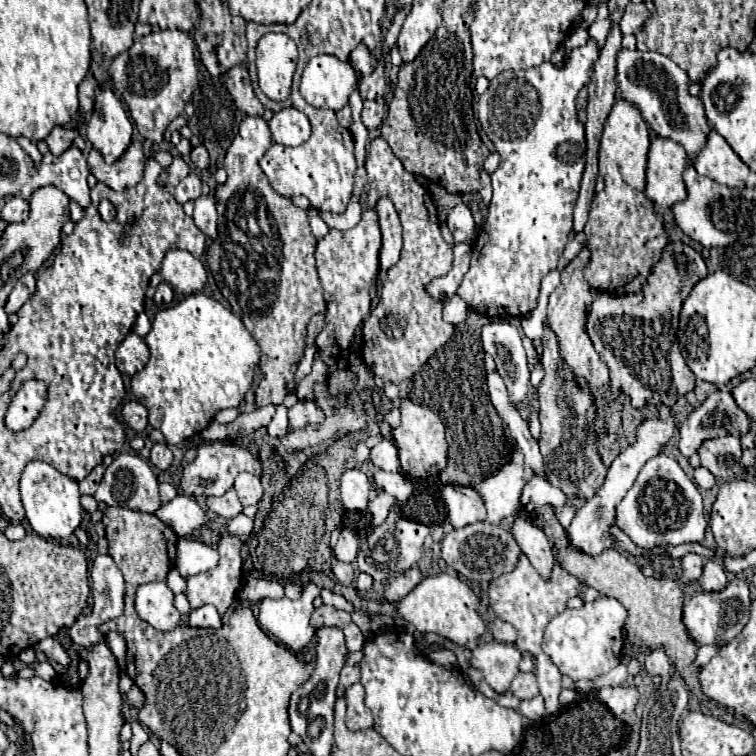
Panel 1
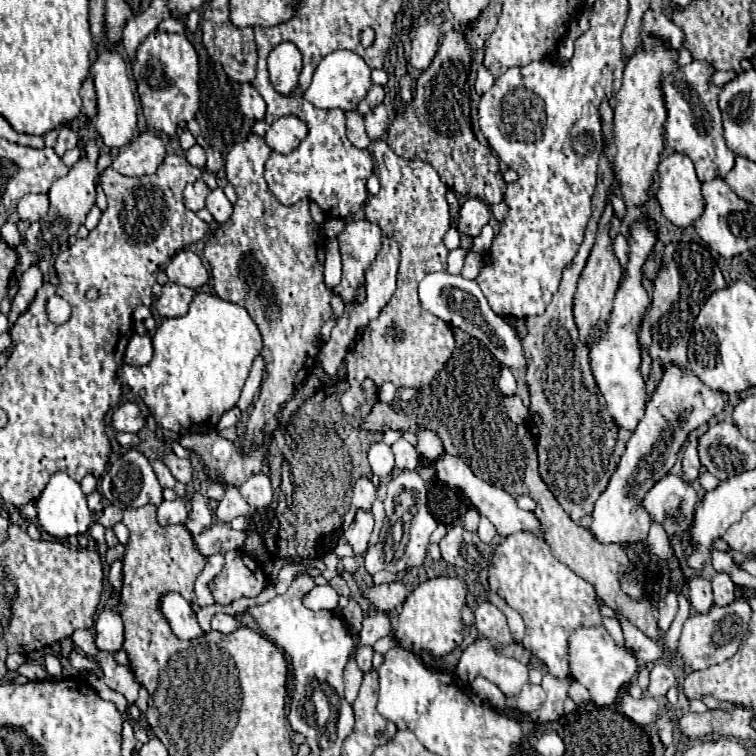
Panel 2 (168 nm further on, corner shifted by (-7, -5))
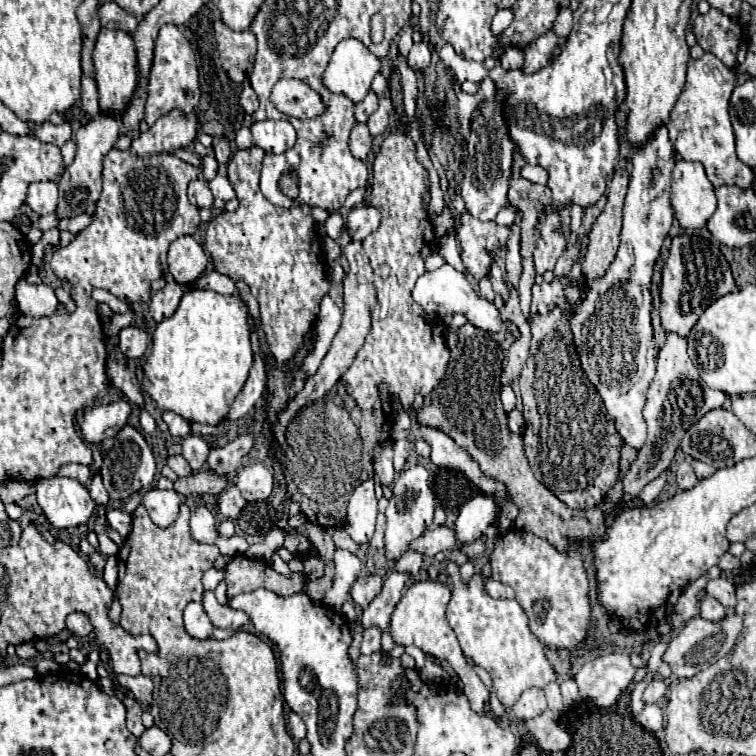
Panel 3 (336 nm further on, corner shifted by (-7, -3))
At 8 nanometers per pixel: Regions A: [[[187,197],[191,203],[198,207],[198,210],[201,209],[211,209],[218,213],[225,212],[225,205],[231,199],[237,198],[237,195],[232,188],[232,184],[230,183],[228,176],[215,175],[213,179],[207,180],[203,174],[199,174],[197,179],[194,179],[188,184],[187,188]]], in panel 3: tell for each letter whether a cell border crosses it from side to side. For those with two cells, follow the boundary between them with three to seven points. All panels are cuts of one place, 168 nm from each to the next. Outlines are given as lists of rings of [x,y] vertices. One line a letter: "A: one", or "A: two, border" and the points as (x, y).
A: two, border (207, 180), (211, 195), (214, 210)

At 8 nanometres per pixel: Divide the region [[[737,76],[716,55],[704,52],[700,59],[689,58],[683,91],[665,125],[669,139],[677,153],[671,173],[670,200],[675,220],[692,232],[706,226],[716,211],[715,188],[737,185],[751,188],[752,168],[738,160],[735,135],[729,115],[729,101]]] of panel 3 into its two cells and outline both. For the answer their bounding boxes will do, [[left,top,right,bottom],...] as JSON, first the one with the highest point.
[[665,52,752,188],[670,158,717,232]]

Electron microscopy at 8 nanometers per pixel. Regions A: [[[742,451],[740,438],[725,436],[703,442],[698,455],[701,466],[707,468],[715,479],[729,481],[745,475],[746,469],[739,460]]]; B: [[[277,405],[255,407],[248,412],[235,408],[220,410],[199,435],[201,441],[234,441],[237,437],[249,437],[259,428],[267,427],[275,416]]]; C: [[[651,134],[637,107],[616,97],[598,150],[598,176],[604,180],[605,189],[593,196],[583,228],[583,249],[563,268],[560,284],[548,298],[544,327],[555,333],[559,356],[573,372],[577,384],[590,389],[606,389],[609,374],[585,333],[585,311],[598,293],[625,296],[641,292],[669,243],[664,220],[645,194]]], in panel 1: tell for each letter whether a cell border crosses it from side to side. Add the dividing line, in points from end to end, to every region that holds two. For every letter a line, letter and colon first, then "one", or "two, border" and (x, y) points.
A: one
B: two, border (241, 411), (228, 423), (214, 421)
C: two, border (583, 247), (589, 252), (589, 256), (582, 274), (584, 280), (598, 292)

